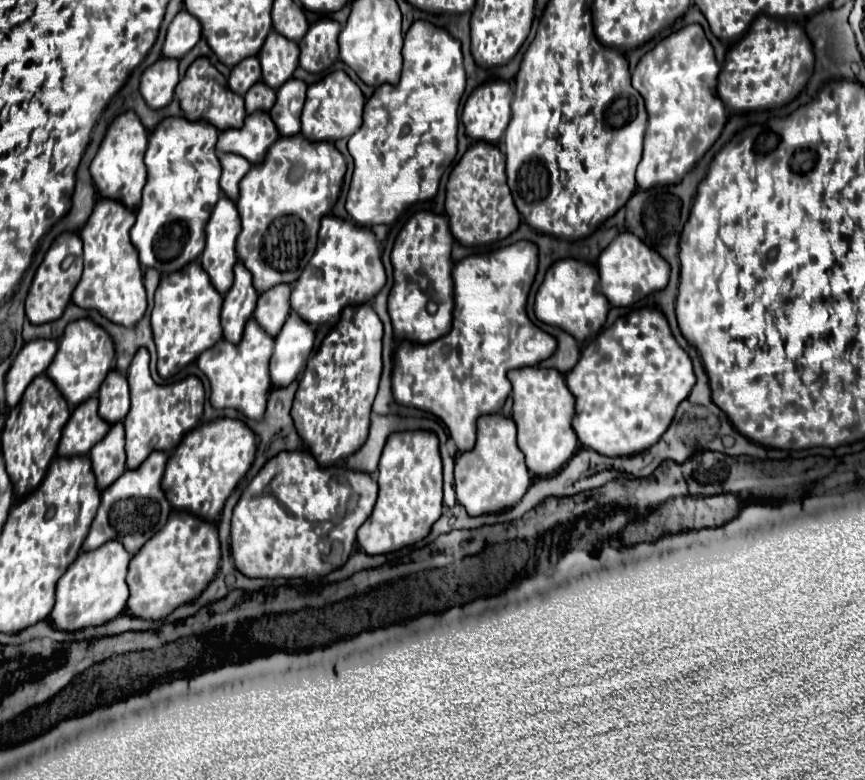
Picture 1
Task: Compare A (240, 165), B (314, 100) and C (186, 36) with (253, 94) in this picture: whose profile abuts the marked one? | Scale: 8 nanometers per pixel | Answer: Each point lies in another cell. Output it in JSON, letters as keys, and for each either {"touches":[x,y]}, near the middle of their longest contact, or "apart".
{"A":"apart","B":"apart","C":"apart"}

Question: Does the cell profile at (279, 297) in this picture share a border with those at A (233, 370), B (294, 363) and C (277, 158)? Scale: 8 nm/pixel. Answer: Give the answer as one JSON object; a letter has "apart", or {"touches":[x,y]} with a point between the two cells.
{"A":{"touches":[262,328]},"B":{"touches":[283,324]},"C":{"touches":[274,286]}}

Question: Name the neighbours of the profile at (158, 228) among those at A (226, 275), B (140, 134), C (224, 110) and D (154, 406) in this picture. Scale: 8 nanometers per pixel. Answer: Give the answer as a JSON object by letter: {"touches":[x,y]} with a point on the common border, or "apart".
{"A":{"touches":[205,227]},"B":{"touches":[146,172]},"C":{"touches":[200,120]},"D":"apart"}

